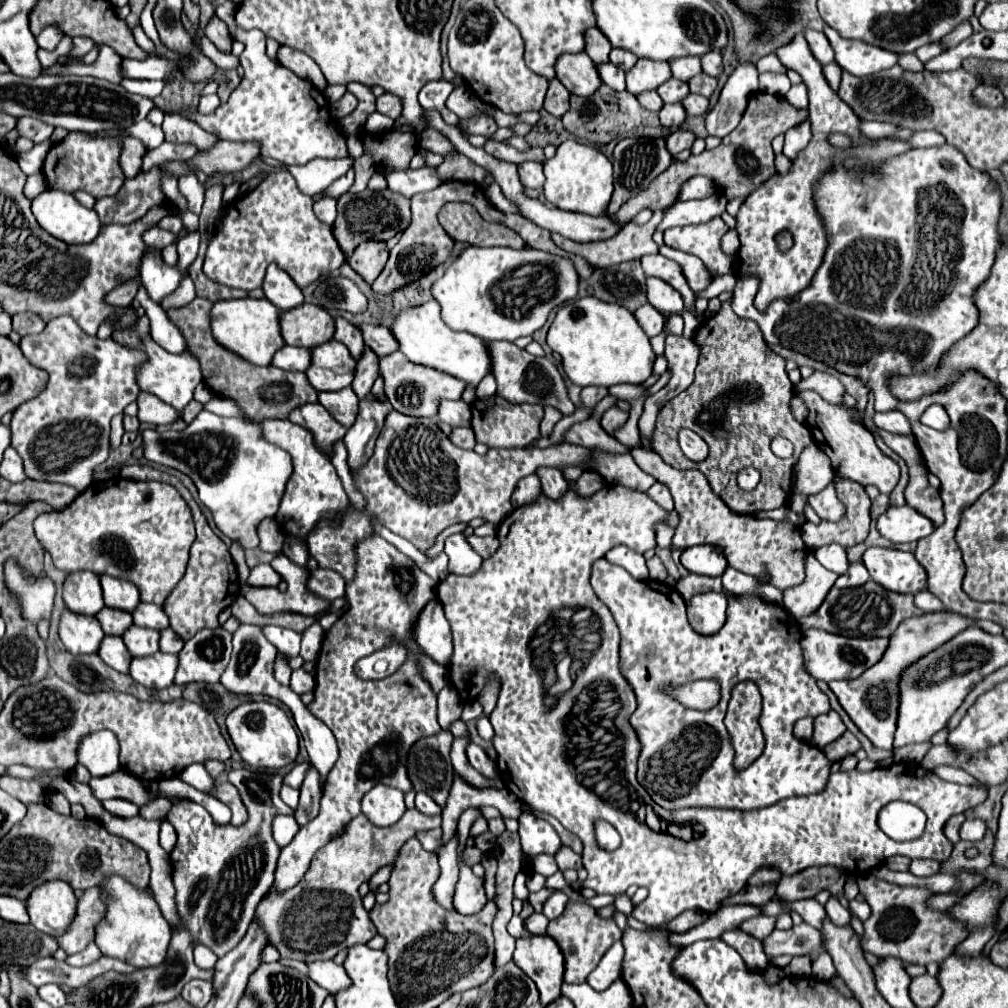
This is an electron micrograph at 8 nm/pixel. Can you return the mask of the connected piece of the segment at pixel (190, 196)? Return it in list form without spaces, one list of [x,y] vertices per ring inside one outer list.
[[[186,174],[178,178],[178,190],[188,200],[188,210],[194,214],[200,214],[202,202],[204,202],[204,186],[198,182],[194,174]]]

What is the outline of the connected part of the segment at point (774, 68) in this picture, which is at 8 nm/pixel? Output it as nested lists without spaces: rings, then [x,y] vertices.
[[[768,54],[768,56],[760,58],[756,68],[758,68],[758,72],[780,72],[780,74],[786,74],[786,68],[784,68],[784,64],[780,64],[776,54]]]

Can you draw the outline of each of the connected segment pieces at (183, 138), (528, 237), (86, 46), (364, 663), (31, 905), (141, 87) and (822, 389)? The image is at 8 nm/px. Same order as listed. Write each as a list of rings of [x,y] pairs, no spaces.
[[[164,116],[162,130],[166,134],[166,142],[172,144],[194,144],[198,150],[210,150],[220,138],[202,130],[198,124],[190,120],[182,120],[180,116]]]
[[[448,180],[444,184],[440,184],[436,190],[432,192],[426,192],[426,194],[418,194],[418,196],[412,196],[412,222],[410,226],[406,228],[406,232],[402,234],[400,242],[390,250],[390,258],[384,266],[384,270],[380,272],[380,276],[374,280],[372,284],[372,290],[374,292],[392,292],[412,280],[418,280],[422,274],[426,274],[432,266],[438,266],[442,264],[450,252],[452,252],[452,240],[450,236],[446,236],[446,232],[442,232],[442,226],[438,224],[438,212],[444,204],[448,202],[470,202],[470,204],[476,204],[476,210],[478,214],[482,216],[486,221],[493,221],[496,224],[506,224],[510,228],[516,228],[516,232],[522,236],[522,240],[530,246],[530,248],[538,248],[538,250],[544,250],[544,252],[550,252],[554,256],[564,256],[564,258],[569,258],[570,262],[573,262],[576,266],[576,272],[580,276],[580,280],[586,280],[590,278],[590,274],[594,272],[594,268],[590,268],[590,264],[586,264],[584,260],[580,258],[572,258],[572,254],[566,254],[562,252],[550,238],[550,232],[542,230],[542,228],[534,228],[534,224],[526,224],[526,220],[522,220],[518,214],[506,214],[506,212],[500,212],[496,210],[490,200],[486,200],[486,194],[484,190],[478,186],[478,184],[470,184],[470,182],[458,182],[458,180]]]
[[[72,38],[72,50],[68,54],[70,60],[80,60],[84,54],[88,54],[94,48],[94,42],[90,38]]]
[[[388,644],[370,656],[364,656],[355,664],[356,674],[364,680],[381,680],[400,670],[406,662],[408,652],[402,644]]]
[[[46,880],[26,898],[30,924],[50,936],[60,936],[66,930],[66,924],[74,918],[74,906],[74,890],[62,880]]]
[[[122,80],[122,86],[132,92],[132,94],[140,94],[140,96],[146,96],[146,98],[156,98],[162,94],[164,90],[164,82],[160,80]]]
[[[814,372],[810,378],[804,378],[796,390],[816,390],[830,404],[844,404],[844,386],[826,372]]]

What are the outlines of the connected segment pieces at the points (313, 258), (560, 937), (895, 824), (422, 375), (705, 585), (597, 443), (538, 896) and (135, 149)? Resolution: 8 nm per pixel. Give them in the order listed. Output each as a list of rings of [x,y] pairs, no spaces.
[[[288,170],[270,172],[266,180],[246,196],[246,206],[228,206],[222,232],[216,232],[208,244],[204,260],[206,276],[218,284],[248,292],[262,286],[262,276],[272,262],[286,270],[300,288],[340,268],[346,258],[334,240],[332,228],[314,216],[312,204],[312,198],[298,190]]]
[[[568,900],[564,914],[548,924],[546,934],[558,942],[564,954],[564,982],[568,984],[586,982],[588,974],[598,966],[606,950],[622,938],[622,930],[616,926],[616,922],[598,916],[598,912],[584,900]]]
[[[894,802],[882,808],[878,824],[894,840],[912,840],[924,832],[926,816],[914,804]]]
[[[392,352],[388,356],[382,356],[378,360],[378,372],[384,380],[384,394],[386,400],[392,404],[394,410],[406,414],[406,416],[416,416],[416,418],[434,418],[436,410],[438,410],[438,400],[446,398],[446,400],[460,400],[462,390],[464,390],[464,382],[428,368],[428,366],[420,366],[420,364],[412,364],[410,360],[406,360],[402,356],[402,352]]]
[[[688,574],[678,580],[678,592],[682,594],[684,600],[690,600],[692,596],[696,596],[700,592],[708,592],[708,590],[722,590],[720,578],[706,578],[706,576],[698,576],[698,574]]]
[[[610,394],[606,398],[602,398],[594,408],[594,416],[584,420],[584,422],[572,424],[568,428],[568,432],[564,434],[562,442],[578,444],[578,446],[584,446],[584,448],[600,448],[600,450],[608,450],[608,452],[628,452],[626,446],[622,446],[618,440],[614,440],[610,434],[606,434],[602,430],[602,426],[598,424],[600,414],[604,410],[608,410],[610,406],[616,406],[616,402],[618,402],[618,398],[610,396]]]
[[[543,887],[539,892],[530,893],[527,901],[533,906],[535,912],[541,913],[546,898],[555,891],[554,889]]]
[[[124,138],[122,140],[122,154],[120,154],[120,168],[126,178],[134,178],[142,168],[142,156],[146,154],[146,146],[138,138]]]

